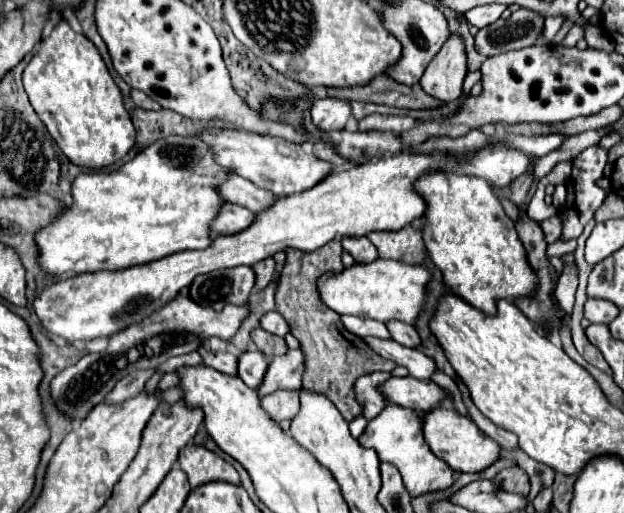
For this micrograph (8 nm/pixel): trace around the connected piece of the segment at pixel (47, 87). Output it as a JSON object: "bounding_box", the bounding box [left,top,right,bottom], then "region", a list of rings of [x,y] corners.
{"bounding_box":[24,20,134,168],"region":[[[60,20],[48,38],[42,40],[40,52],[30,60],[30,64],[24,70],[24,88],[30,98],[30,104],[38,118],[44,122],[50,136],[56,140],[64,156],[84,168],[106,168],[122,160],[128,150],[134,146],[134,126],[130,120],[130,112],[124,106],[124,98],[112,76],[108,74],[108,68],[98,54],[96,46],[82,34],[76,34],[66,20]]]}

